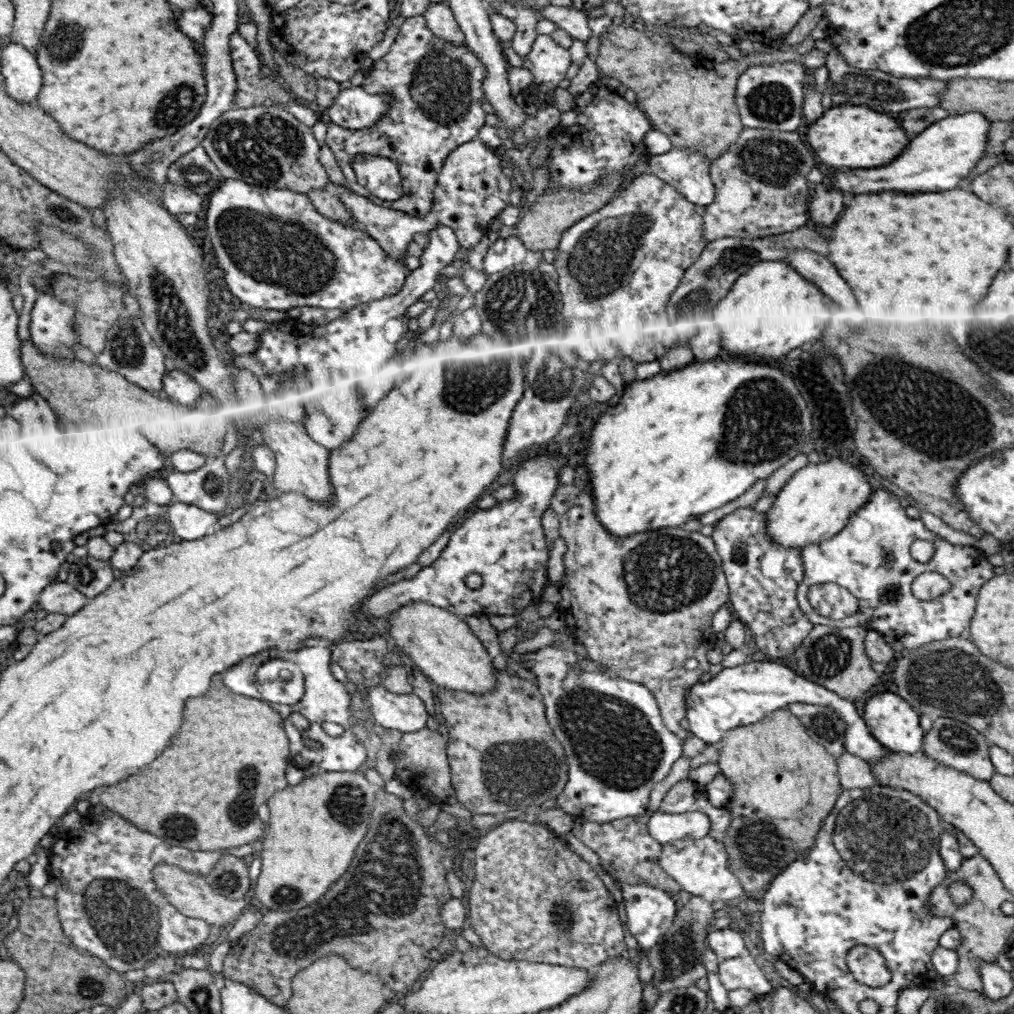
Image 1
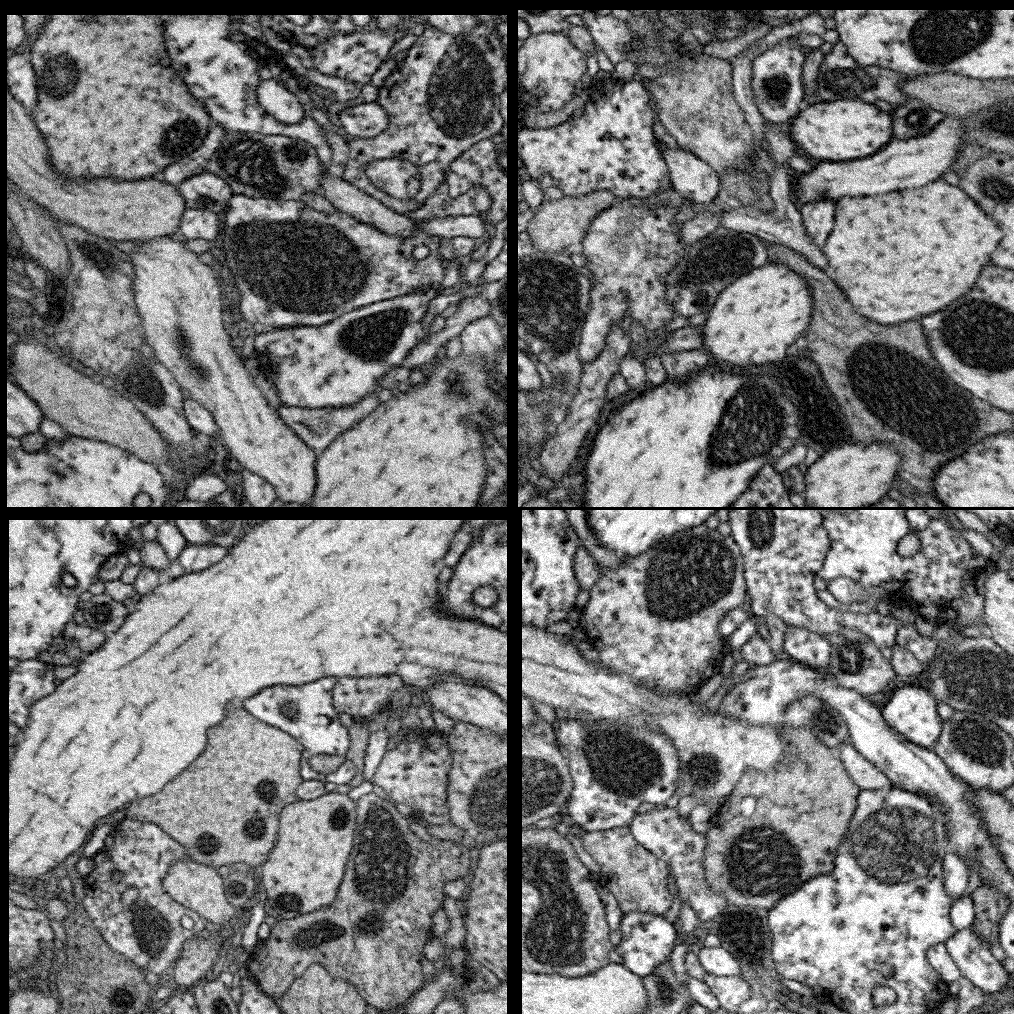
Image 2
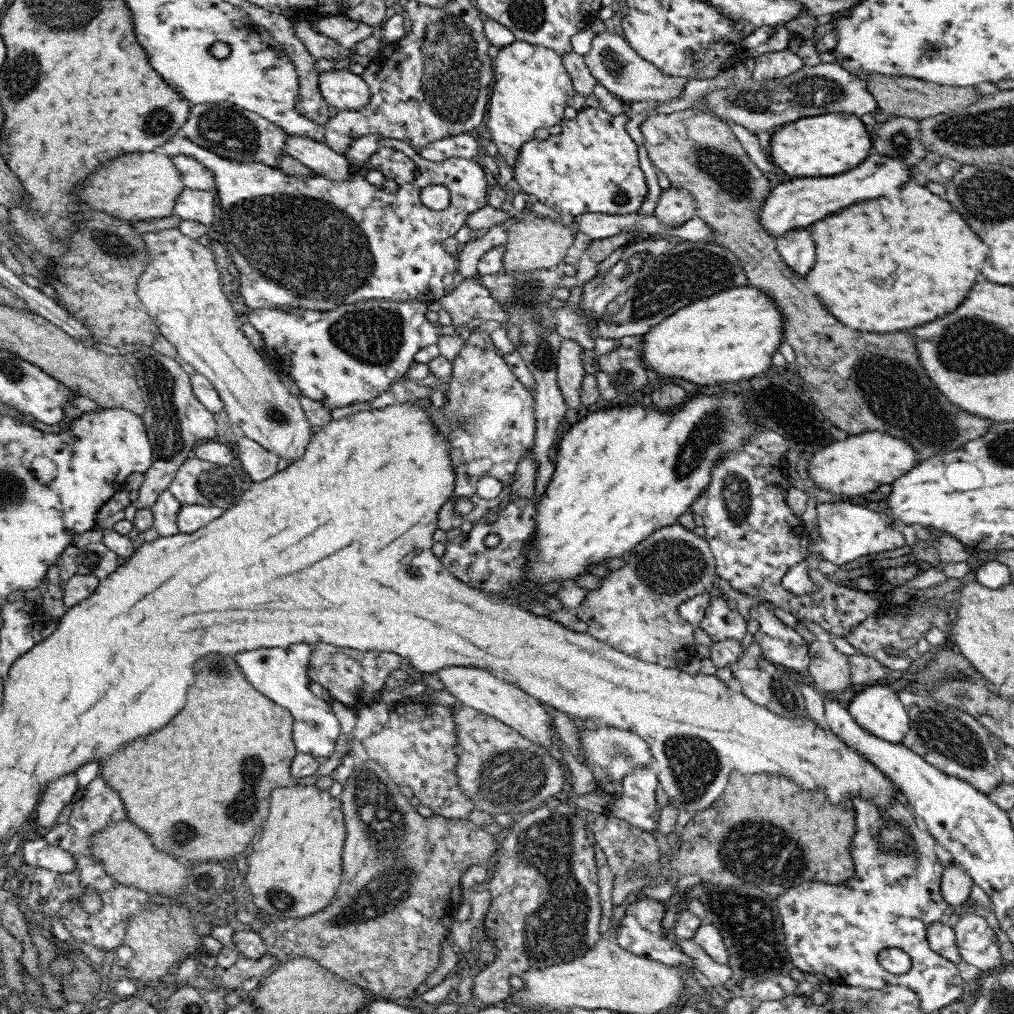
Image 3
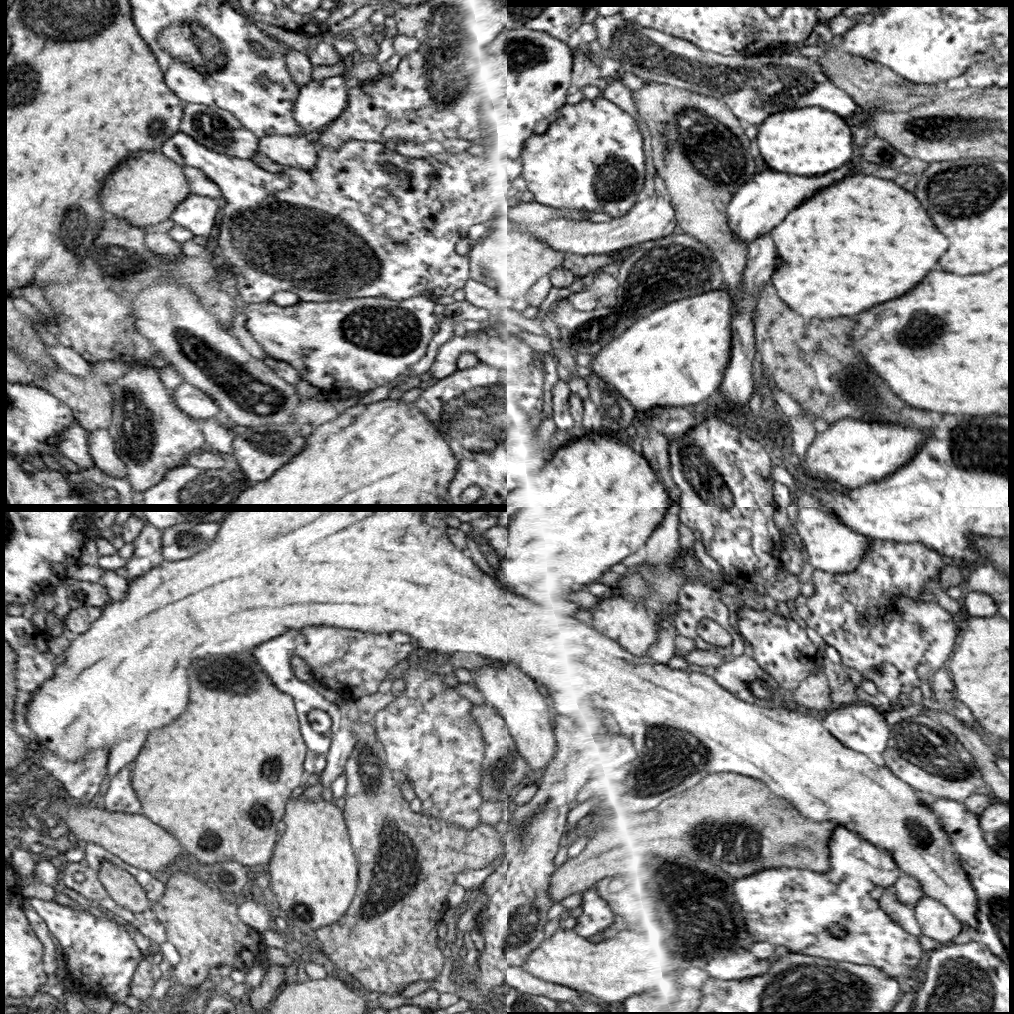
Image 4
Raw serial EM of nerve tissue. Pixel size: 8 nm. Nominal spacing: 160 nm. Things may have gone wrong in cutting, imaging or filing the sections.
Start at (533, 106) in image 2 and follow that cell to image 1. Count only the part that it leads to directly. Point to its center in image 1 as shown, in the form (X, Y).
(548, 63)

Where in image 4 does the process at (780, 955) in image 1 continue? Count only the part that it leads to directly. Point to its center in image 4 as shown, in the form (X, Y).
(787, 906)

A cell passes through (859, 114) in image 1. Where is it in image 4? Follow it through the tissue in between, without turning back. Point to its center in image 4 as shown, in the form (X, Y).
(813, 141)

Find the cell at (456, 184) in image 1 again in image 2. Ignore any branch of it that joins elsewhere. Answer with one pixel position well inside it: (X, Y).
(477, 166)

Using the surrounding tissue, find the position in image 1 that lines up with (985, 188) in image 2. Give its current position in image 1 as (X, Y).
(983, 192)

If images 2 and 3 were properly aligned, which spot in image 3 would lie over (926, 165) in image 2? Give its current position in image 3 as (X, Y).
(920, 174)

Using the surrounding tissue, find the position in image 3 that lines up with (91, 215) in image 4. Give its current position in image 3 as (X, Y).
(101, 212)

